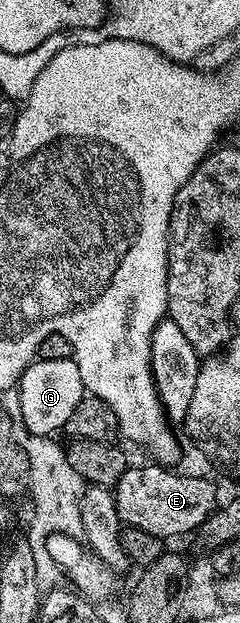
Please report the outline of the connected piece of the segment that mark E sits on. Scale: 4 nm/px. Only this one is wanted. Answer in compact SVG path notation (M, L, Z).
M156 462L144 463L138 468L126 467L125 473L118 478L115 485L113 497L117 503L117 513L122 525L147 530L147 534L155 534L162 538L181 536L184 532L196 533L205 523L205 519L212 516L218 507L216 486L201 476L180 476L177 470L170 470Z

